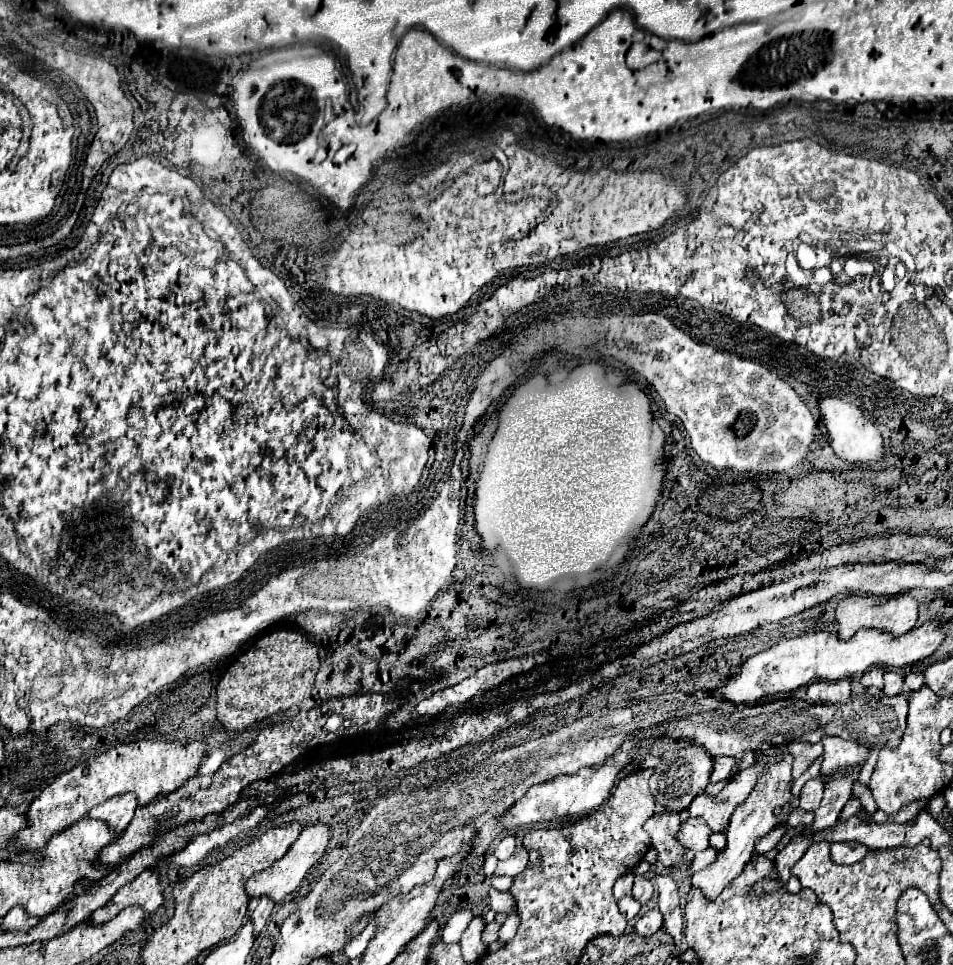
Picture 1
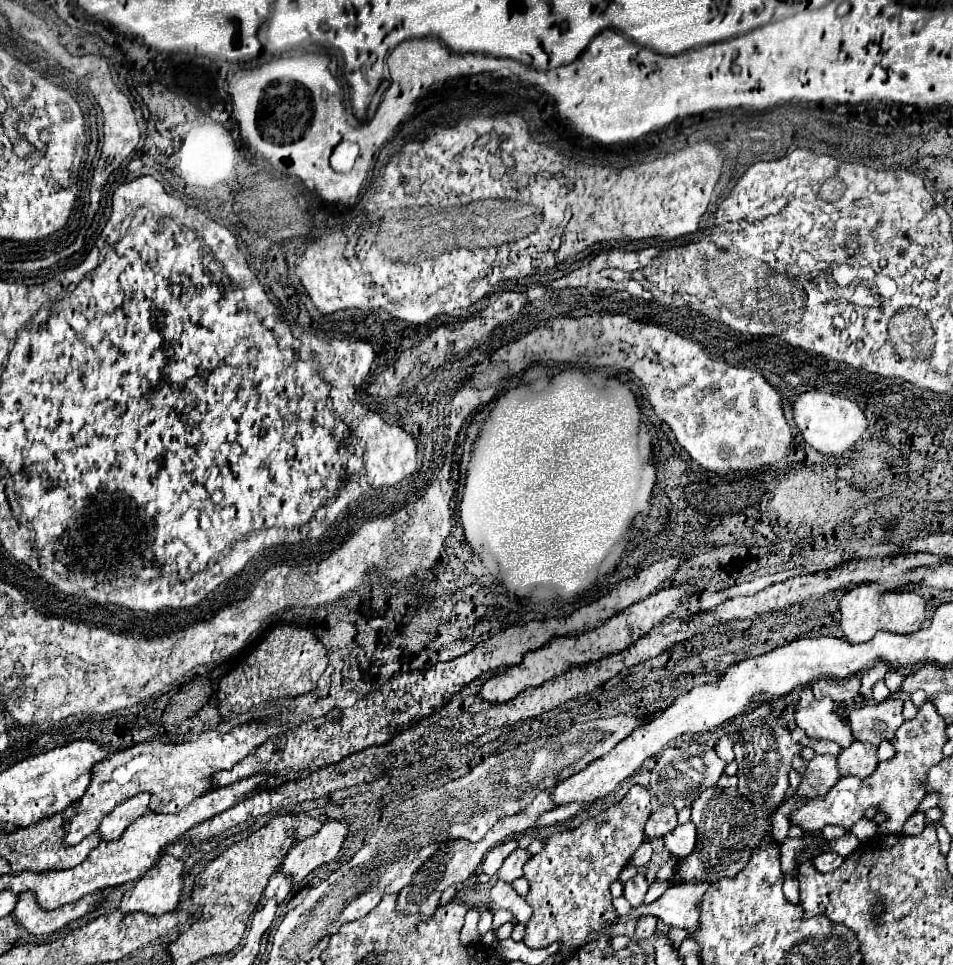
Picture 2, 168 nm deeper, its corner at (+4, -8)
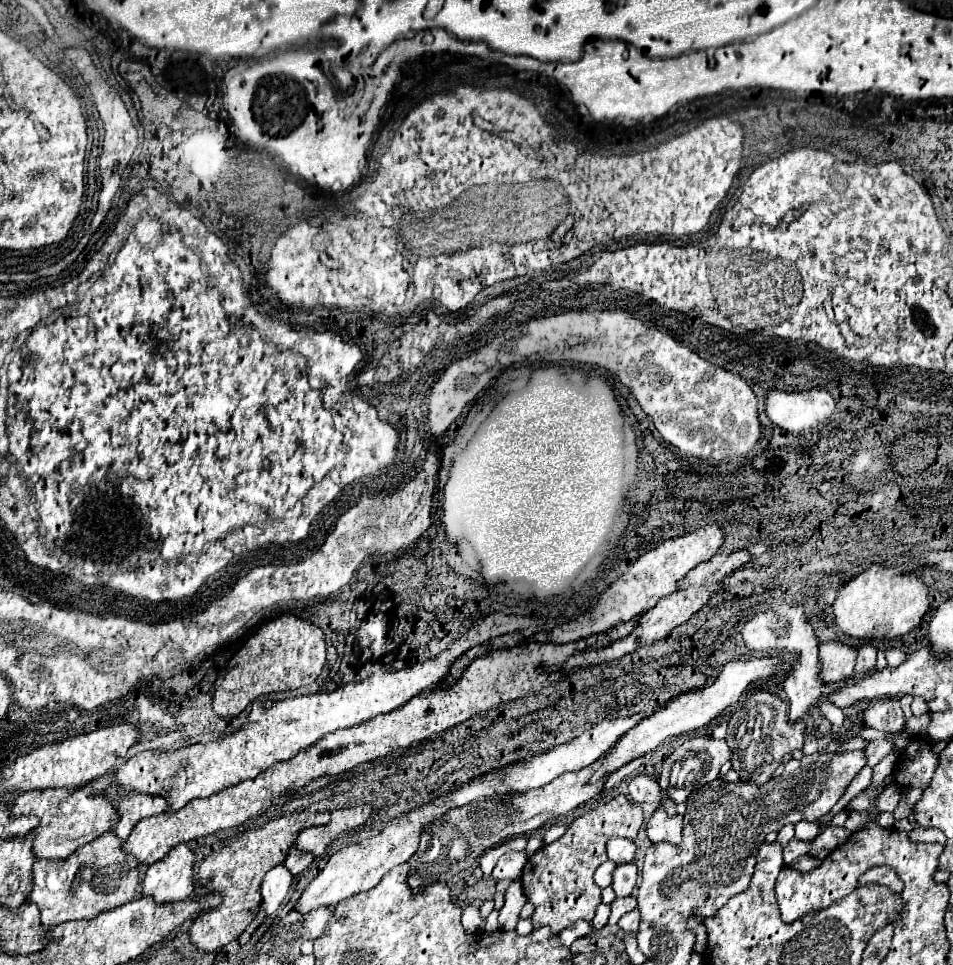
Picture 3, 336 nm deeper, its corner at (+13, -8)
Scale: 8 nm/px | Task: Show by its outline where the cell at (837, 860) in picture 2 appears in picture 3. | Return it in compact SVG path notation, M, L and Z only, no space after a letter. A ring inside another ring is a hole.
M800 856L796 862L792 862L792 868L794 870L800 870L800 872L812 872L812 870L816 870L818 866L822 864L822 860L820 858L814 858L814 856Z

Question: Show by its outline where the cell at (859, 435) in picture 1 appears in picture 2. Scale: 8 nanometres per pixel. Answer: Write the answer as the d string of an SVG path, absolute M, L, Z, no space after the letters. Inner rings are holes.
M805 392L793 402L793 420L807 444L823 454L843 454L847 452L867 430L867 420L863 410L847 400L829 392Z

